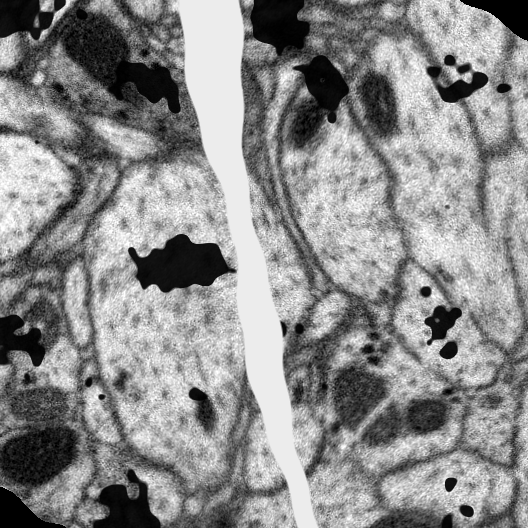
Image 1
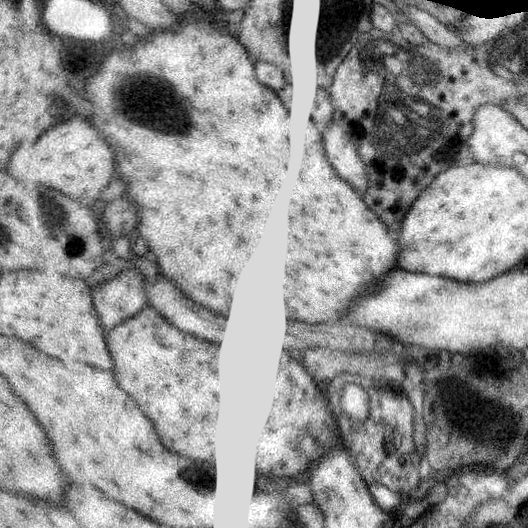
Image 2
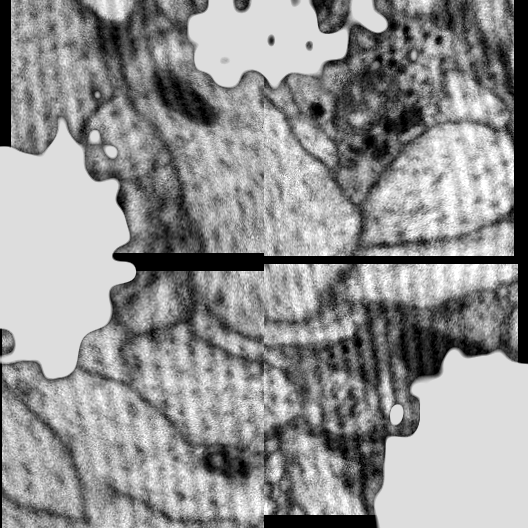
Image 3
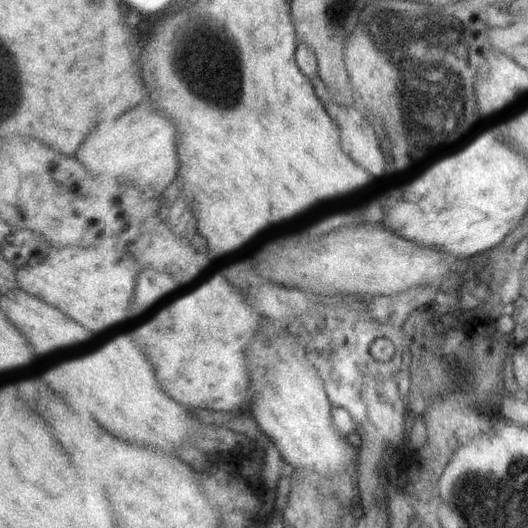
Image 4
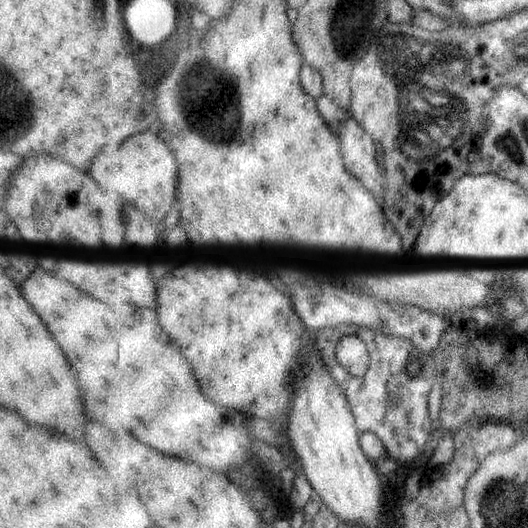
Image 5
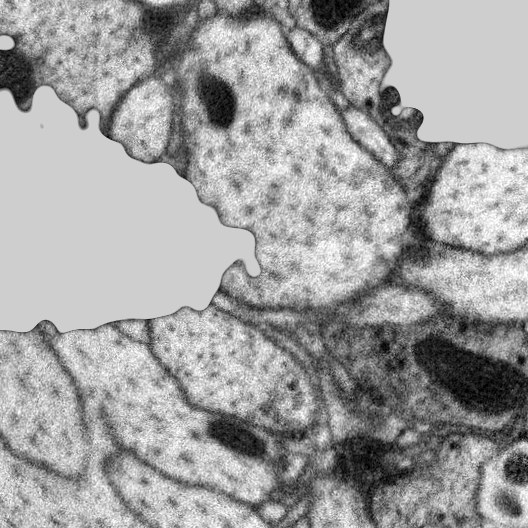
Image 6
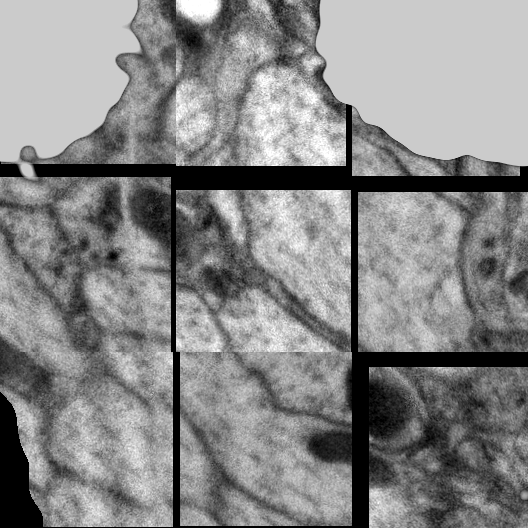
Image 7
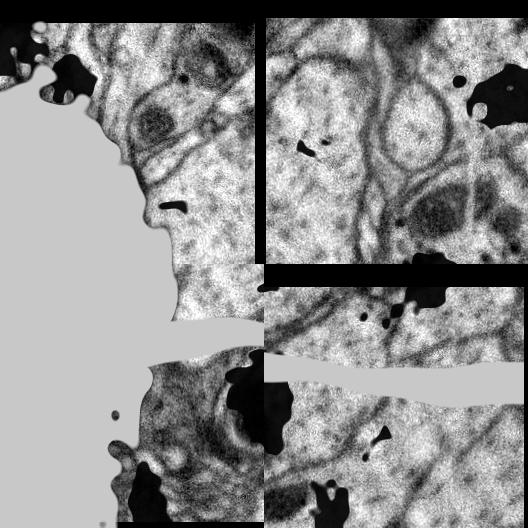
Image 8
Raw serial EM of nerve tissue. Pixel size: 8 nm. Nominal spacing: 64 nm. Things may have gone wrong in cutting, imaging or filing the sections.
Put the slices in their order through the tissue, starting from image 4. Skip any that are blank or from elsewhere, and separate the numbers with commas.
4, 5, 2, 3, 6, 1, 8, 7

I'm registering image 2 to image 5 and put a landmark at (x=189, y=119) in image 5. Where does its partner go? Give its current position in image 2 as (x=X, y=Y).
(x=120, y=109)

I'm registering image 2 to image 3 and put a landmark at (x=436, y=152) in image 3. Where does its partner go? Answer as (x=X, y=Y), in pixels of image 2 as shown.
(x=469, y=187)

